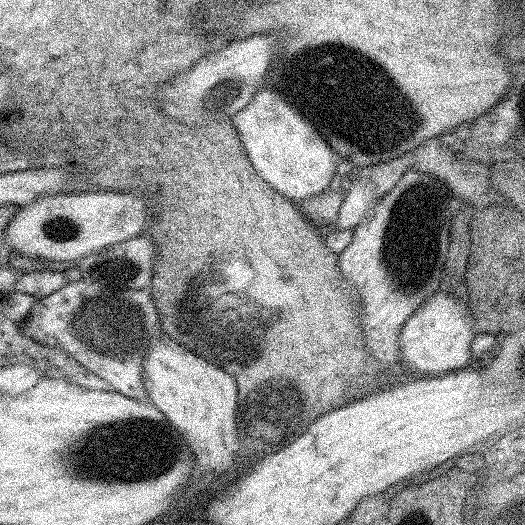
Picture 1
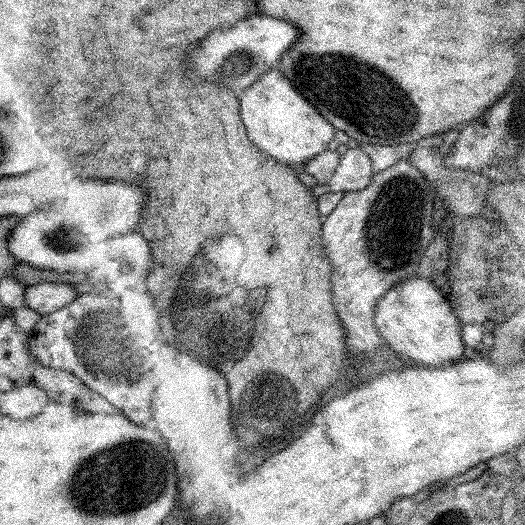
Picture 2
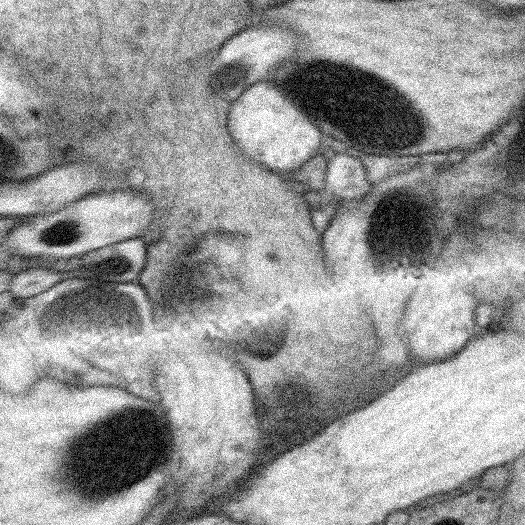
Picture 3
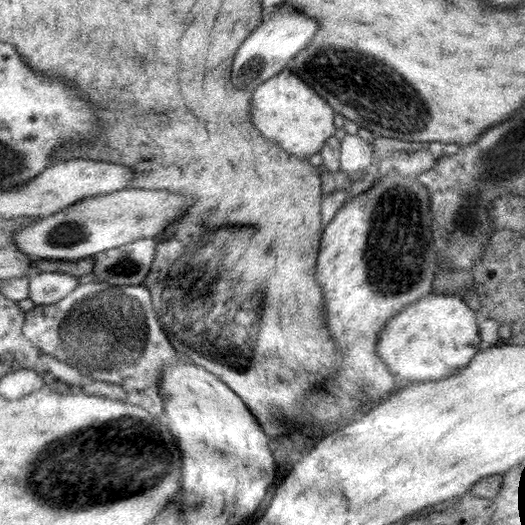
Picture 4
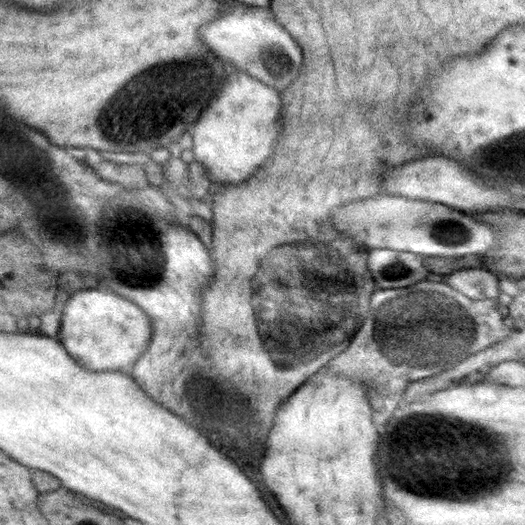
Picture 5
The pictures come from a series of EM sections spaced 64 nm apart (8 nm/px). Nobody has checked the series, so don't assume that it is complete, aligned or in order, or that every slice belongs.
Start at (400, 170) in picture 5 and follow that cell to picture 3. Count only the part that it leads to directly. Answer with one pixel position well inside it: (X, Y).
(56, 189)

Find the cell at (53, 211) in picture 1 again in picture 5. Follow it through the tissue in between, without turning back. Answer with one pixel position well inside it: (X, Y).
(380, 222)

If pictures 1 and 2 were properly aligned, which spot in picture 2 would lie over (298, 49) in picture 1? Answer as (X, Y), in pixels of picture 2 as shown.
(303, 49)

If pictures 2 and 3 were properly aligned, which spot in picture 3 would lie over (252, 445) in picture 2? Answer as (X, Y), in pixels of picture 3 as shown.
(263, 439)

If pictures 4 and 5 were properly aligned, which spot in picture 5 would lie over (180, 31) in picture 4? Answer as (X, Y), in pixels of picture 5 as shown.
(355, 13)

